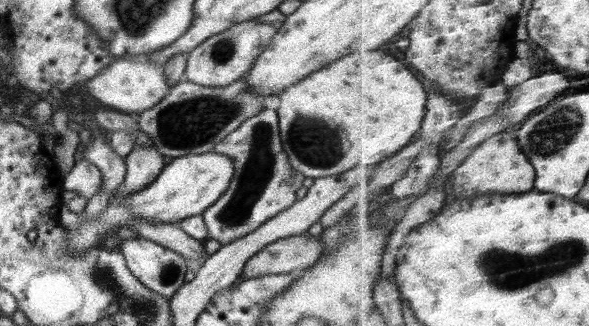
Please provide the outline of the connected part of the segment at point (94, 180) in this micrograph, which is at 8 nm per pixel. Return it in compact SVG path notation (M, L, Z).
M84 157L75 163L60 186L62 191L76 191L89 201L91 196L99 190L101 182L103 182L103 175L99 168Z

